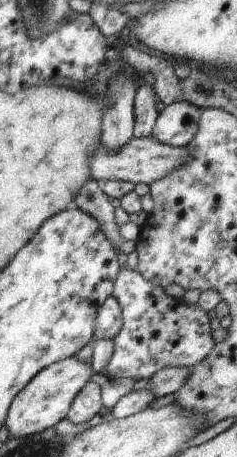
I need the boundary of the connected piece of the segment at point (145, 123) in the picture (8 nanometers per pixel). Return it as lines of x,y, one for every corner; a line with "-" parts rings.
144,83
137,89
134,98
134,129
135,138
151,136
155,121
159,118
157,111
157,96
155,89
148,83

